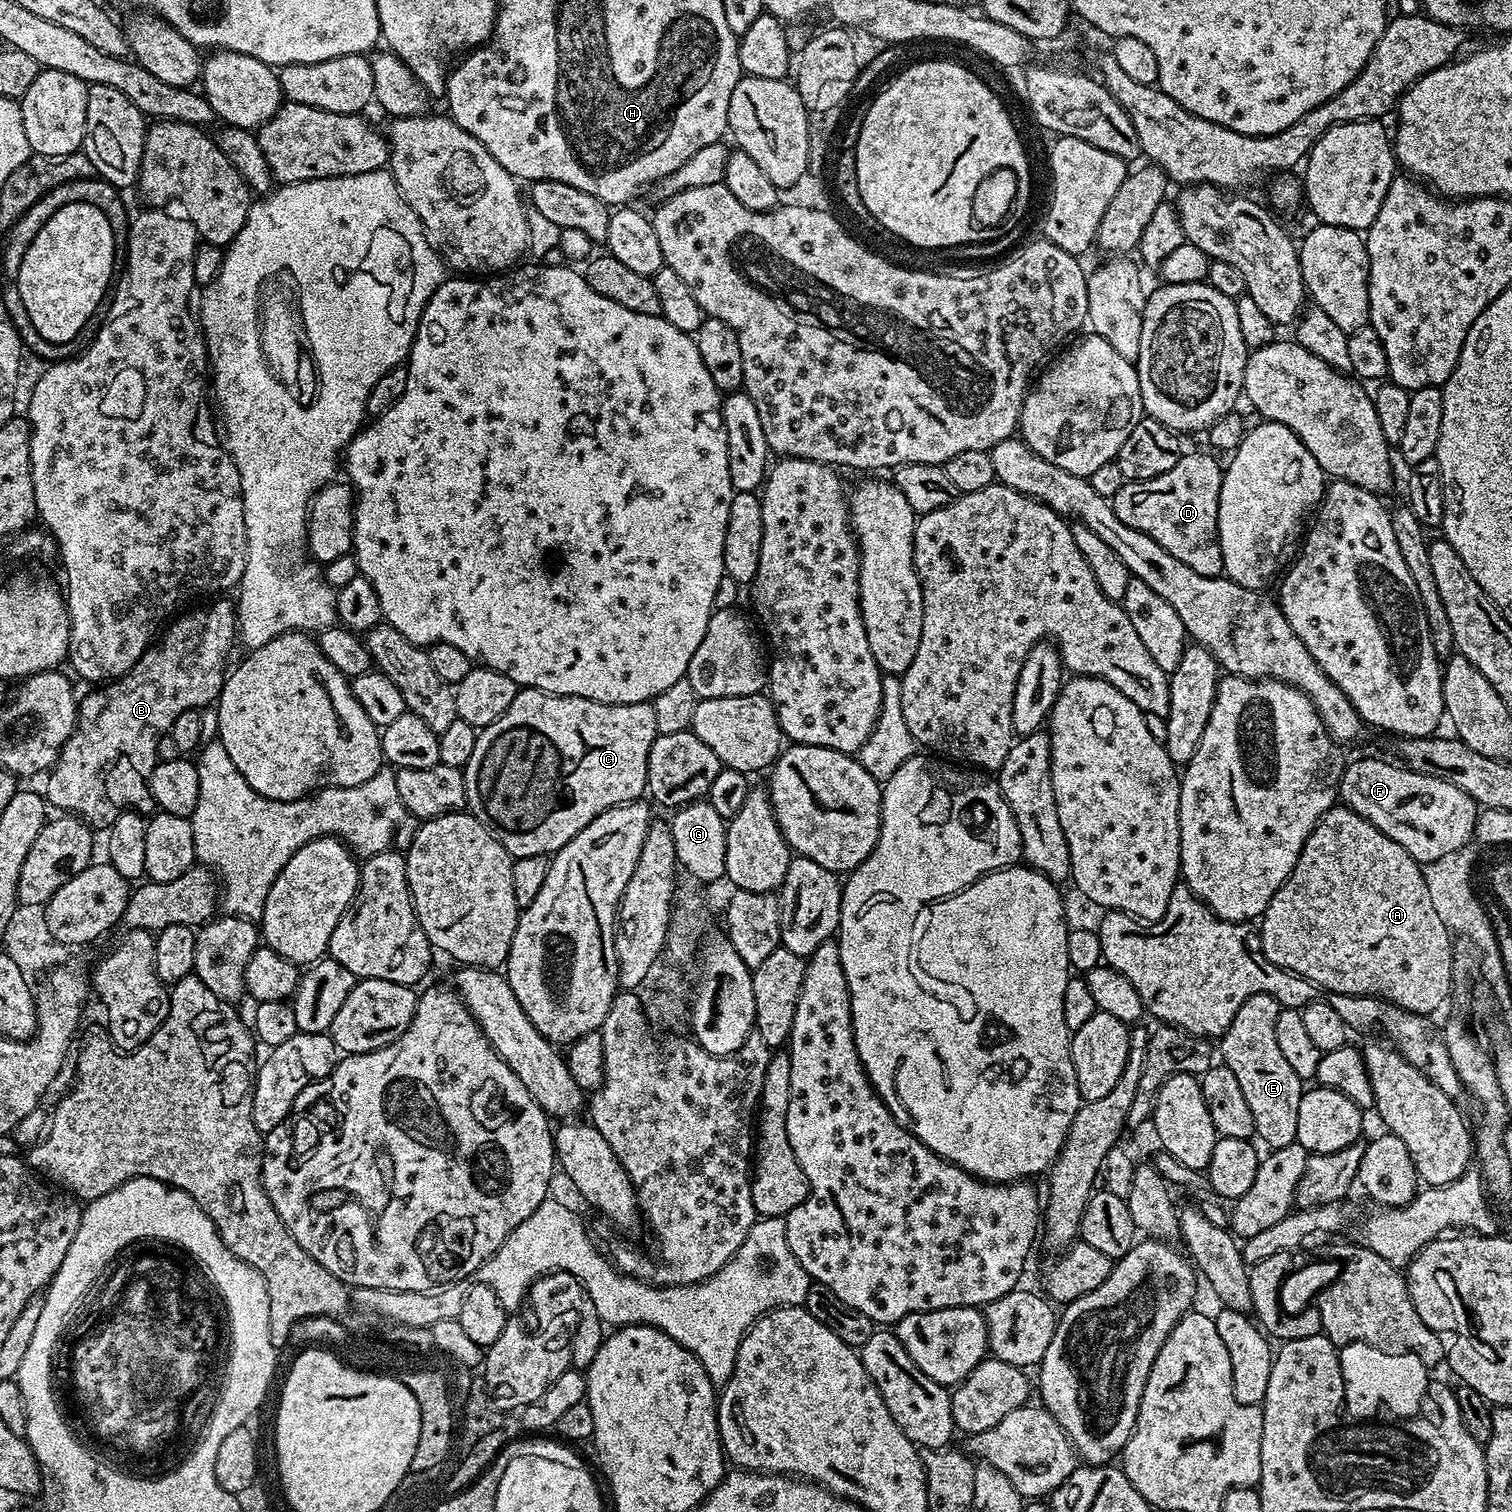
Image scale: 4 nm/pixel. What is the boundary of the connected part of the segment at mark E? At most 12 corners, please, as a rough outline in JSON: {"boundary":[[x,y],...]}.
{"boundary":[[1246,998],[1218,1040],[1269,1149],[1296,1143],[1305,1085],[1280,1003]]}

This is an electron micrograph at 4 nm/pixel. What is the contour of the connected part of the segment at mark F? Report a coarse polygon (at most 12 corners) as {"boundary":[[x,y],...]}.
{"boundary":[[1349,761],[1339,801],[1421,864],[1471,843],[1480,808],[1449,780]]}

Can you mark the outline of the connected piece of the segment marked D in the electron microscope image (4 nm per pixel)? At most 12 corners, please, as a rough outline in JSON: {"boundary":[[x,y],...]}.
{"boundary":[[1181,455],[1166,474],[1111,497],[1150,534],[1203,576],[1224,570],[1222,464]]}

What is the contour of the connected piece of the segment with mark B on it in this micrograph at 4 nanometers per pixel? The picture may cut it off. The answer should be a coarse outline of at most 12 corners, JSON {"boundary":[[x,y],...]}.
{"boundary":[[231,603],[173,619],[125,676],[79,697],[53,809],[107,829],[157,811],[178,714],[219,701]]}

